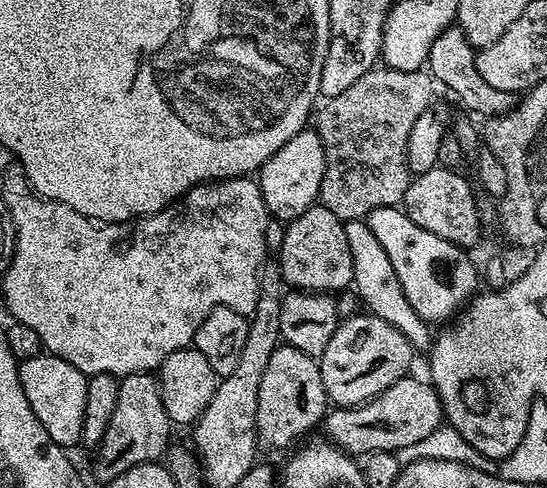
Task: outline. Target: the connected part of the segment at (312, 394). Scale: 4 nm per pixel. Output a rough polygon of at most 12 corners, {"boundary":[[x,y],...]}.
{"boundary":[[270,353],[256,438],[272,451],[319,428],[329,407],[319,362]]}

